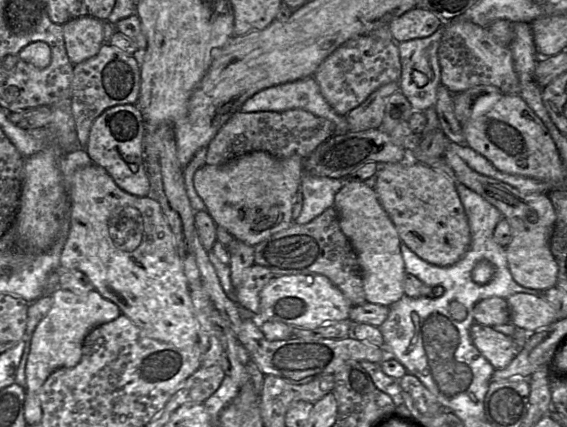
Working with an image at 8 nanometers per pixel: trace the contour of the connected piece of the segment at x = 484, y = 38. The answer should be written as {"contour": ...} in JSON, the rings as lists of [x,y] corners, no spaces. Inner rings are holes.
{"contour":[[[467,20],[447,21],[438,49],[441,84],[452,94],[478,85],[491,85],[504,94],[519,95],[520,81],[513,64],[509,46],[499,44],[487,27]]]}

